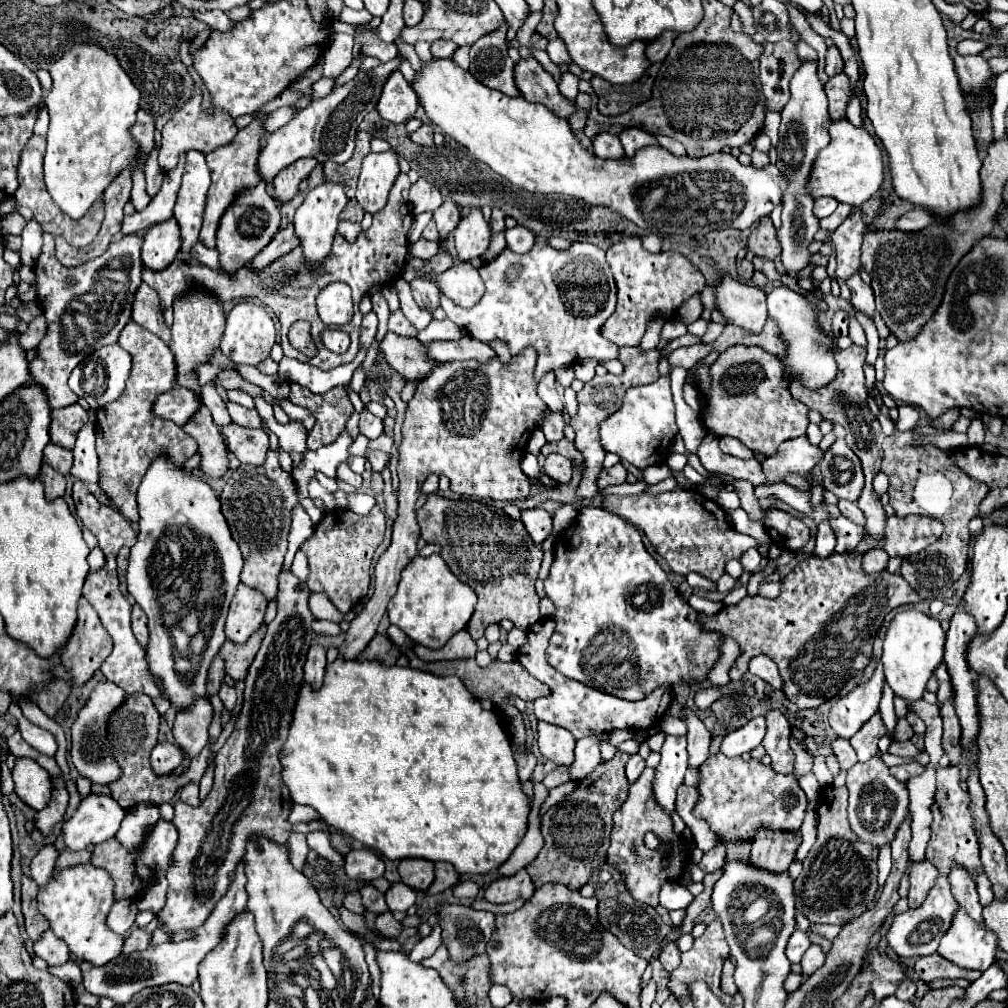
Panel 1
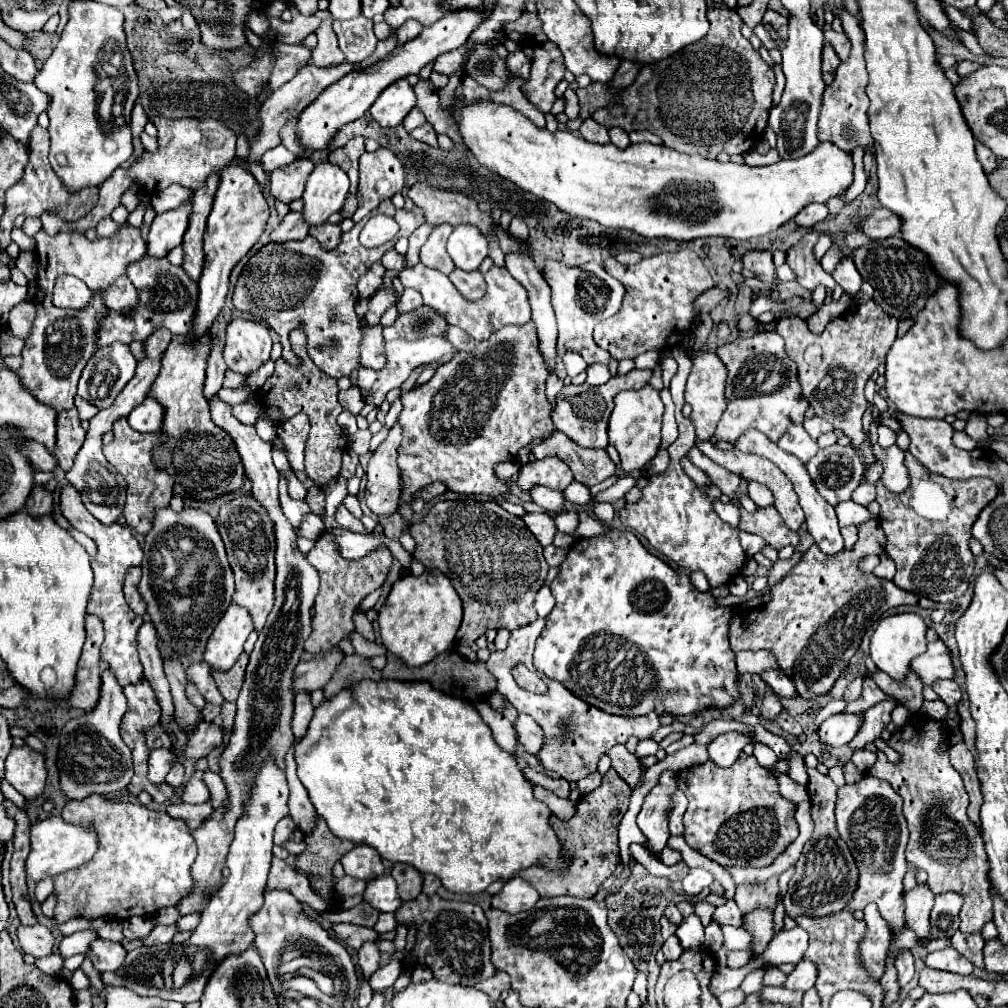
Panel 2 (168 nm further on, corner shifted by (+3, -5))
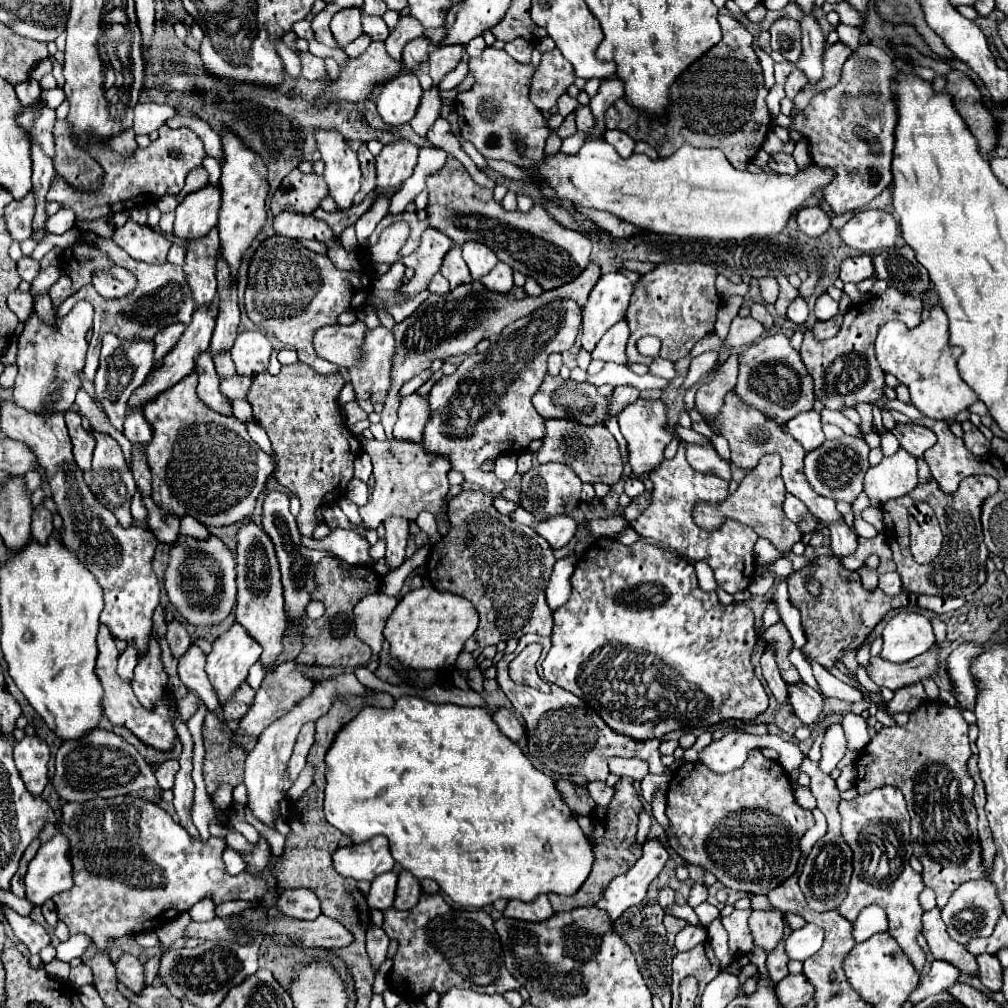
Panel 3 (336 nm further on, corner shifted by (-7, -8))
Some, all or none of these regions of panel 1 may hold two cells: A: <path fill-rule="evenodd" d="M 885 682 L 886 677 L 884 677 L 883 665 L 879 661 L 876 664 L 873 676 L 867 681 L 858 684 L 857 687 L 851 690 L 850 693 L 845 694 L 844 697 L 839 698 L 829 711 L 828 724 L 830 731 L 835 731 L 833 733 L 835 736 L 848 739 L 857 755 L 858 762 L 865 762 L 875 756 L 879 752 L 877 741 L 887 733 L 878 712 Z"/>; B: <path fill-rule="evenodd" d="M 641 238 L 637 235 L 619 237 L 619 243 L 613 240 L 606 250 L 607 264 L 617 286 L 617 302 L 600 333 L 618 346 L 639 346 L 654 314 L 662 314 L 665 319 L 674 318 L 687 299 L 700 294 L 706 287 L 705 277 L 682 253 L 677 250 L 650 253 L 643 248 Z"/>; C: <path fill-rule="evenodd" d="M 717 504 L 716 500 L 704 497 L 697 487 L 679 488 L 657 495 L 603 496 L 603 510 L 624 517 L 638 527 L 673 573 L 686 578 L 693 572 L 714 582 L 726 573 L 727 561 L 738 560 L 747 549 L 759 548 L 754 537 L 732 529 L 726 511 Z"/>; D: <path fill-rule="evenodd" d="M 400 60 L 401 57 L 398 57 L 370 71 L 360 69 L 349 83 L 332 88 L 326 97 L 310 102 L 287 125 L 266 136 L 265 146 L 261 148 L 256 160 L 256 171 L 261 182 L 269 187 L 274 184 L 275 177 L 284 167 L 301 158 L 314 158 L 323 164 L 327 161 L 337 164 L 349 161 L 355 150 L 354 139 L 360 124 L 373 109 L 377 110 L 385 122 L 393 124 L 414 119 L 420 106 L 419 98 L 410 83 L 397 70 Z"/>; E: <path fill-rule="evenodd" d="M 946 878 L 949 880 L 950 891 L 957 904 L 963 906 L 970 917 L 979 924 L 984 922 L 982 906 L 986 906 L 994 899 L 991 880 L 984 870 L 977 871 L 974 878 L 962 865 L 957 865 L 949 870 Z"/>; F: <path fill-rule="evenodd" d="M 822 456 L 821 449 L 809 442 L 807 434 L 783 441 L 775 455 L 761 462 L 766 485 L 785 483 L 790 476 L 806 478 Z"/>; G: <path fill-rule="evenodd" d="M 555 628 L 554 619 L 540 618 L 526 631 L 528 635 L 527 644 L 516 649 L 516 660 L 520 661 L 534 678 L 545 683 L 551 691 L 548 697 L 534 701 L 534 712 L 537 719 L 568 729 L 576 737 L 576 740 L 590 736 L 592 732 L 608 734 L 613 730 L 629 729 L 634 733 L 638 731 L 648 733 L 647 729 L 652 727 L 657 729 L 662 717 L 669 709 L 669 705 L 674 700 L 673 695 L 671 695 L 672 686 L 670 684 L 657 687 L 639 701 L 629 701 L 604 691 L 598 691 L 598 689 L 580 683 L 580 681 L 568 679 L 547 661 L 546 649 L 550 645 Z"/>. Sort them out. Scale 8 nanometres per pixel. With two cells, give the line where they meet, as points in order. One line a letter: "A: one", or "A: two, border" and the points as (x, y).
A: two, border (878, 712), (875, 712), (848, 739)
B: one
C: one
D: two, border (396, 70), (382, 85), (375, 108)
E: two, border (974, 878), (979, 902), (982, 905)
F: one
G: one

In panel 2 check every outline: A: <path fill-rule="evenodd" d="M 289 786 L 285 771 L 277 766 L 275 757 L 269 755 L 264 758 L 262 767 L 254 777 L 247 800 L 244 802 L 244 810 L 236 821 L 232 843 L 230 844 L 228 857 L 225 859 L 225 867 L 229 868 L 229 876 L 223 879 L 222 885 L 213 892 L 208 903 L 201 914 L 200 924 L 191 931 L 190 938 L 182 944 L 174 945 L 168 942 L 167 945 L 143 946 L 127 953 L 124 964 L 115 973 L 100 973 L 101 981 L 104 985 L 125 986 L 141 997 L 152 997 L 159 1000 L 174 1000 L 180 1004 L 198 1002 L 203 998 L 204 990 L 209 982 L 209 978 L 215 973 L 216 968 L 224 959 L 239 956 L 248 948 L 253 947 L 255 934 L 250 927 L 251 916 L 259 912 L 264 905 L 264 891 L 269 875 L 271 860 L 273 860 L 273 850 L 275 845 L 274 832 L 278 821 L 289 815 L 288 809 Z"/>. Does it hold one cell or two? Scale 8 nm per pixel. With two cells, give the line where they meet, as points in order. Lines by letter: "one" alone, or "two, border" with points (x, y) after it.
A: one

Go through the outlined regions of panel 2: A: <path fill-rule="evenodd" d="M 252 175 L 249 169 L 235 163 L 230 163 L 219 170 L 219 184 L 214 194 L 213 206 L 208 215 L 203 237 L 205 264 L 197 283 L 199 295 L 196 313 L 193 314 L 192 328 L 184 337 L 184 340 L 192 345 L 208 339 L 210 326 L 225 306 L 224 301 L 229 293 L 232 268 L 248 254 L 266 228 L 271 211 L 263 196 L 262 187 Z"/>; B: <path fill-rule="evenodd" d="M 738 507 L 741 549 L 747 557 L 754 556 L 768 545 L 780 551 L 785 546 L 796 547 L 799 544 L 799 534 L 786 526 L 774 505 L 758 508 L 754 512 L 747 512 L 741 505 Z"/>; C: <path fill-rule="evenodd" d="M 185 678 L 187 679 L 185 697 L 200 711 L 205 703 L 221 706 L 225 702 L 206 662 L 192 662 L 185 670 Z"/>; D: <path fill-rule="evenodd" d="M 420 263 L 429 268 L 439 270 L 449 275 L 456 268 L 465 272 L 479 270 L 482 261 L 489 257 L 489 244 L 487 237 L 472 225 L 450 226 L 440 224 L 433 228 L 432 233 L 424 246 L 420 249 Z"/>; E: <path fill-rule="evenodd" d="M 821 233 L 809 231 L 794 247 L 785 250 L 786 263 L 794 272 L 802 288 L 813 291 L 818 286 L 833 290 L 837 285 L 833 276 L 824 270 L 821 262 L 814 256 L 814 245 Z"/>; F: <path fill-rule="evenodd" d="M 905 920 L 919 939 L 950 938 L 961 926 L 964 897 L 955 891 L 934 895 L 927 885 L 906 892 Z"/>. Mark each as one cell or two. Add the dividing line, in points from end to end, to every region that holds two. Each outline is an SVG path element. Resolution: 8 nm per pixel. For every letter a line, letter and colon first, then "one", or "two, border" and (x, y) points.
A: one
B: two, border (739, 531), (742, 530), (760, 535), (769, 544)
C: two, border (187, 683), (190, 682), (195, 687), (205, 702)
D: two, border (454, 227), (446, 240), (446, 250), (456, 267)
E: one
F: two, border (935, 895), (934, 903), (930, 910), (930, 934), (928, 940)

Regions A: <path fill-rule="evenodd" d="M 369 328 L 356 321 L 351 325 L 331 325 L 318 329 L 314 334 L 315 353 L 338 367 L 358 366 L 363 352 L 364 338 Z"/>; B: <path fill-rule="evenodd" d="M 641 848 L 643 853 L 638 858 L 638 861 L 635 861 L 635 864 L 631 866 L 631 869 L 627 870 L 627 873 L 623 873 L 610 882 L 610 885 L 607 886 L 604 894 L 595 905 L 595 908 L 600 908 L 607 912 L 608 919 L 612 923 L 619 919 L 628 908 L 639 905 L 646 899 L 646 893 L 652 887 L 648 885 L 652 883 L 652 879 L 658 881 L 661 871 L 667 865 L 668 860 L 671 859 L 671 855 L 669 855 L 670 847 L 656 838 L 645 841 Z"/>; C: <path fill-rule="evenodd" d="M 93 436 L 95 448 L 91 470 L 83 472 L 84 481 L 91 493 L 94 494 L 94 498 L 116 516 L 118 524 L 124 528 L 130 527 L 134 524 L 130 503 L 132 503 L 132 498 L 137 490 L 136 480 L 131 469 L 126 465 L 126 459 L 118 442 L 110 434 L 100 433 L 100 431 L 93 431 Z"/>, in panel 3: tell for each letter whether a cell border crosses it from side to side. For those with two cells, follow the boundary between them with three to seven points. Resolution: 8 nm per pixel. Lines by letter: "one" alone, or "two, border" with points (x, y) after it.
A: one
B: one
C: one

